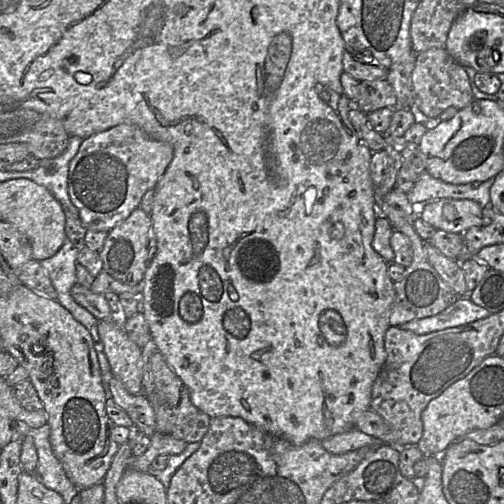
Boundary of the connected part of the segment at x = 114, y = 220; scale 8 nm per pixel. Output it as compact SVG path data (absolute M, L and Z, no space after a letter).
M121 123L84 139L69 165L68 192L86 229L110 231L123 222L137 207L143 195L154 189L173 159L174 148L170 143L150 138L140 127Z

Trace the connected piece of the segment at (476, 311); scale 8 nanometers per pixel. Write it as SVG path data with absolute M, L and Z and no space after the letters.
M464 296L459 297L454 303L434 316L414 319L399 327L422 335L469 324L476 320L484 319L490 314L487 309L476 305L468 296Z

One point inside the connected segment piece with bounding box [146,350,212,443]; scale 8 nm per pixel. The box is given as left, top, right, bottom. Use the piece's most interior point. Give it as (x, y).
(176, 416)

